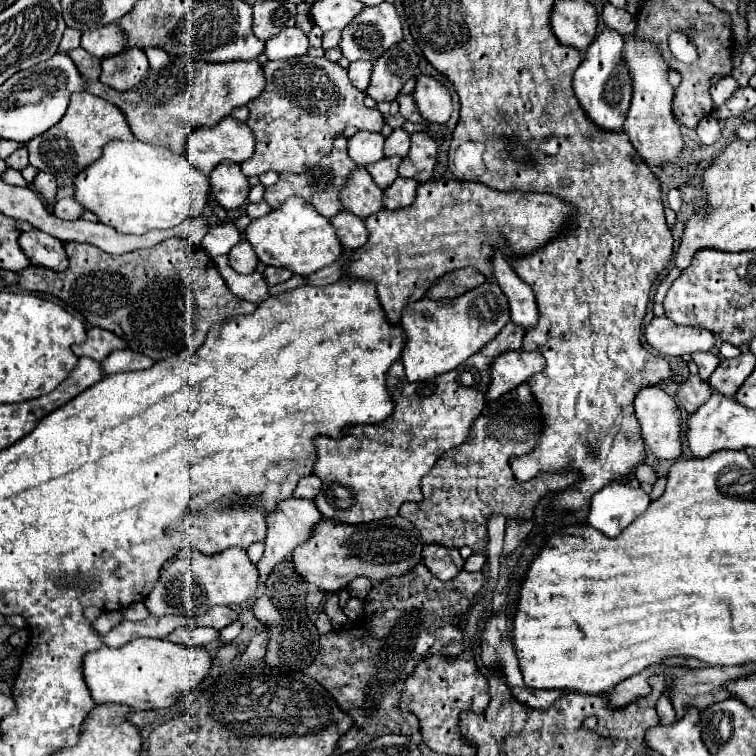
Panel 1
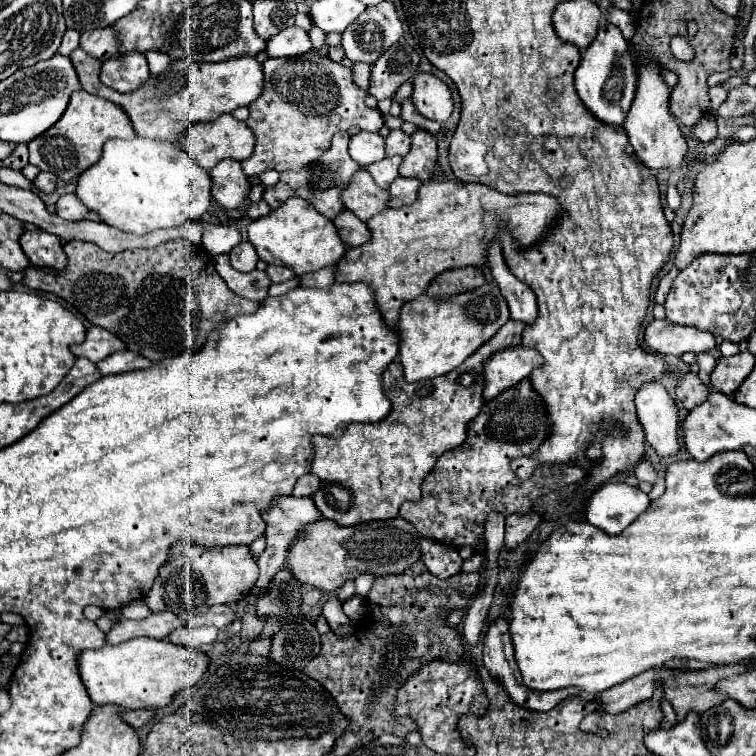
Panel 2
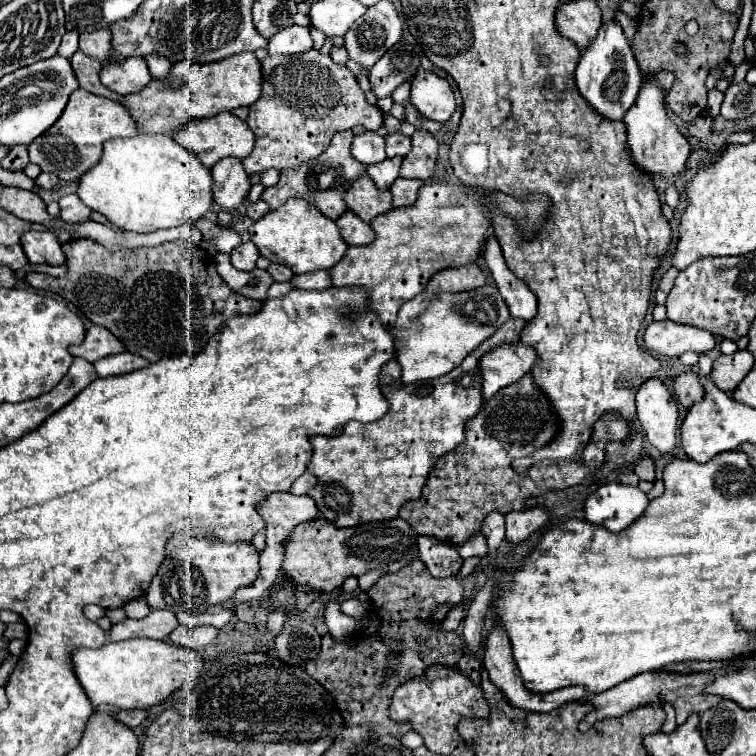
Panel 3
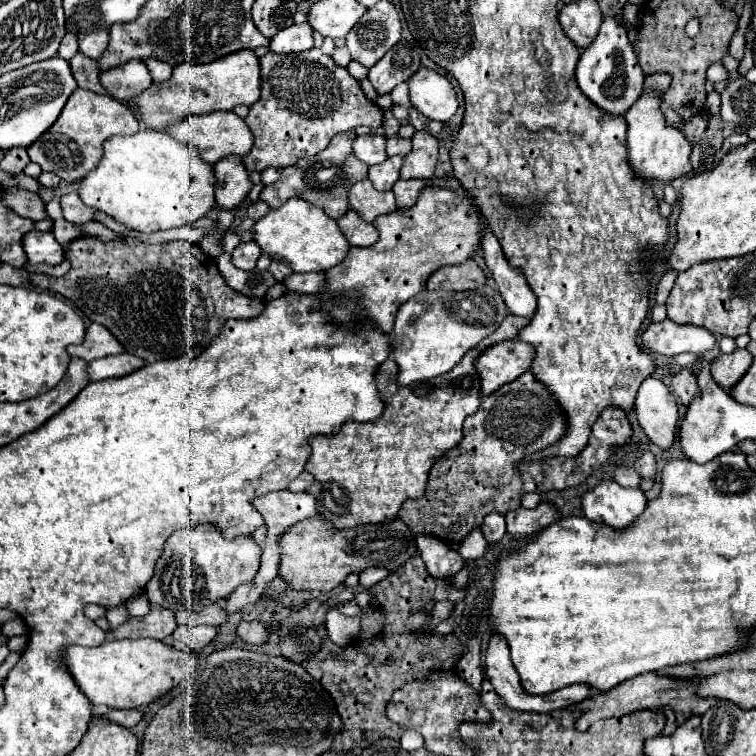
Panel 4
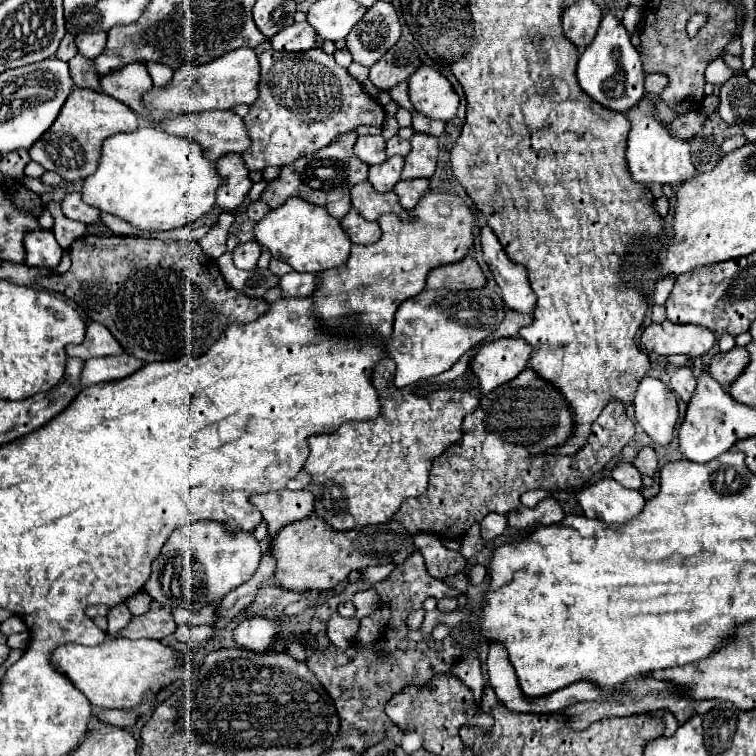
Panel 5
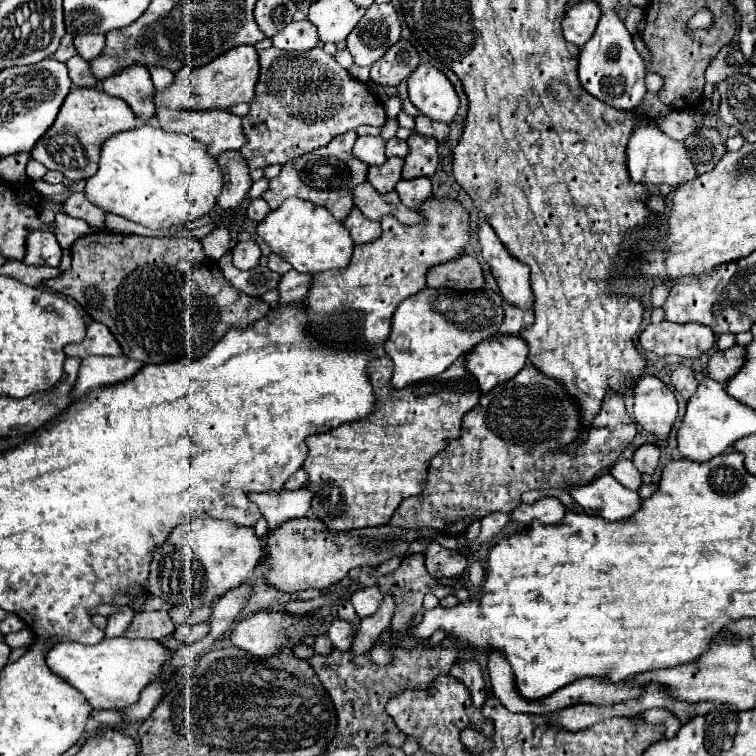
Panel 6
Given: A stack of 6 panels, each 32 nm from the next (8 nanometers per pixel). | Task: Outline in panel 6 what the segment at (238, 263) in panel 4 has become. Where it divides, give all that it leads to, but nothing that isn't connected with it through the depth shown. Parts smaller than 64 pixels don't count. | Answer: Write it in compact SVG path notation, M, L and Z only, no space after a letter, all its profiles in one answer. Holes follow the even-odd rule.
M254 240L238 242L236 248L232 250L232 254L234 254L234 266L238 270L252 270L254 266L258 266L260 246Z

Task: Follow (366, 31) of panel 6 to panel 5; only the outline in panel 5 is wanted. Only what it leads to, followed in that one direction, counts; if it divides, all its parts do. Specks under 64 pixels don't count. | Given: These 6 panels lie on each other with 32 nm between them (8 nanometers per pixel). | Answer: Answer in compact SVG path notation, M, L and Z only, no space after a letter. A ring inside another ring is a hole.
M376 2L346 36L346 46L354 62L372 66L400 38L400 20L396 8L388 2Z

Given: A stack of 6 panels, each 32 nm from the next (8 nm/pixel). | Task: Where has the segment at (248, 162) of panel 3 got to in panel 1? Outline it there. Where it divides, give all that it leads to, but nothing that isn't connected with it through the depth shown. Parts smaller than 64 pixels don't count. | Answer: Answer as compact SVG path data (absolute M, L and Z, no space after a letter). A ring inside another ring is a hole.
M304 54L298 56L298 60L266 62L264 74L266 88L248 104L250 116L246 124L254 132L256 152L250 160L240 164L246 176L260 176L268 170L308 172L322 156L330 154L334 138L348 126L368 132L380 132L384 126L378 108L364 106L366 94L352 86L348 72L336 62Z

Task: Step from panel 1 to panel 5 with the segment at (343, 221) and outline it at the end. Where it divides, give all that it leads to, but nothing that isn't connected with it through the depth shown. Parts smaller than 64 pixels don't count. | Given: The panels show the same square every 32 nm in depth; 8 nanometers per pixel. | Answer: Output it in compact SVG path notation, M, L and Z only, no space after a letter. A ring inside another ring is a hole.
M354 208L340 220L340 226L344 228L344 232L348 234L352 244L374 244L380 238L380 228L376 222L368 222L362 220L362 216L358 216L358 212L354 212Z

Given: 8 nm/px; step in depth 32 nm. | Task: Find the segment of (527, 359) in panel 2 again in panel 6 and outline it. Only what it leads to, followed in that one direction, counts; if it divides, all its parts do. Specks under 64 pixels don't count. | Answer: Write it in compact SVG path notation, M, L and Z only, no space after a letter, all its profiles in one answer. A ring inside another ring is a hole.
M494 336L466 356L466 368L478 378L480 390L490 392L526 366L528 352L530 348L520 336Z

